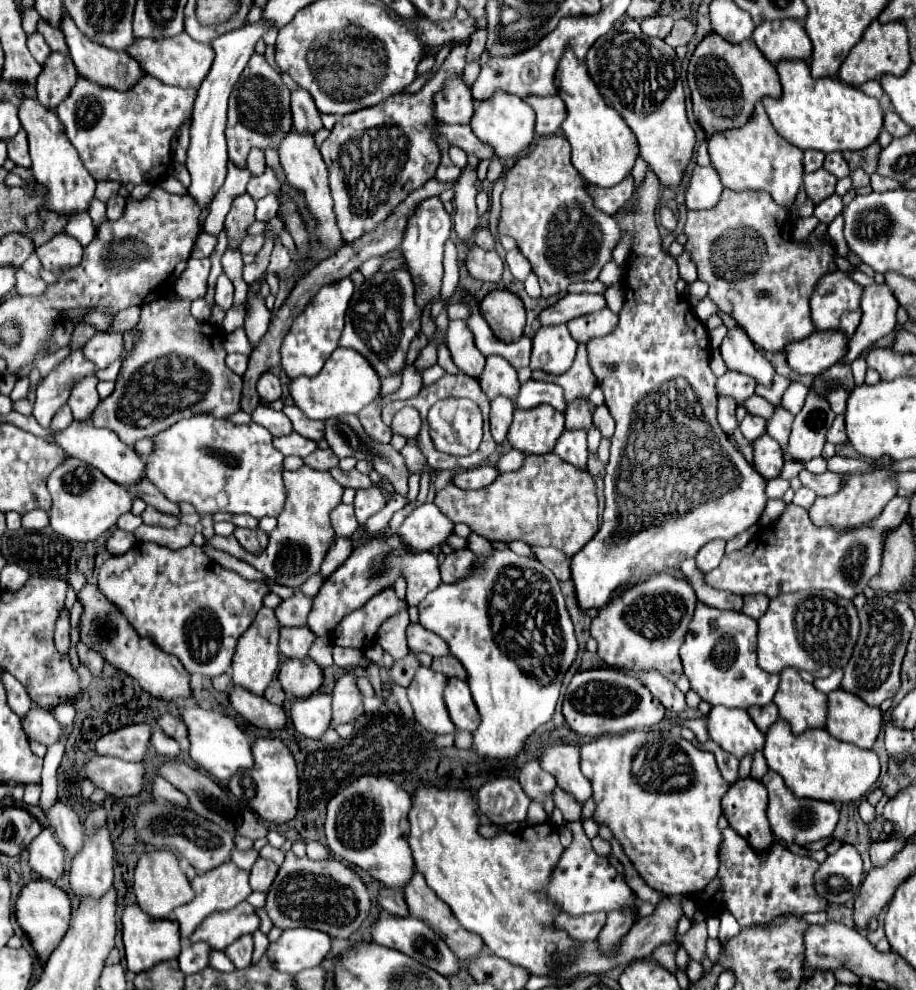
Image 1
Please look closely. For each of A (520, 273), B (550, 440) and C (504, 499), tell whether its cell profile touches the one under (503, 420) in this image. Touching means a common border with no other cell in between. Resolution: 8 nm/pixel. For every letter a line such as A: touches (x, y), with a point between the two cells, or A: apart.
A: apart
B: touches (509, 424)
C: apart

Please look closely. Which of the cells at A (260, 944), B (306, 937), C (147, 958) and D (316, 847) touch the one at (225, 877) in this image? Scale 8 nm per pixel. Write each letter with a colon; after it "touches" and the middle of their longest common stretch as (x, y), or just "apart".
A: apart
B: apart
C: touches (178, 929)
D: apart

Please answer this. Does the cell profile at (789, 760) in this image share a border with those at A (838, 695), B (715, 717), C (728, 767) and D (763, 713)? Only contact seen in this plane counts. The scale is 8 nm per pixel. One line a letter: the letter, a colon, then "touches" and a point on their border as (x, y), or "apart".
A: touches (845, 741)
B: touches (764, 741)
C: apart
D: touches (771, 725)

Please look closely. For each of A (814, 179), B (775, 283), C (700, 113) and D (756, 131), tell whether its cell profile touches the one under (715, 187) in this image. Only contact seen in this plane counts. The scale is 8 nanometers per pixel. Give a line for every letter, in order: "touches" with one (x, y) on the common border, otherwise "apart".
A: apart
B: touches (709, 208)
C: apart
D: touches (718, 174)

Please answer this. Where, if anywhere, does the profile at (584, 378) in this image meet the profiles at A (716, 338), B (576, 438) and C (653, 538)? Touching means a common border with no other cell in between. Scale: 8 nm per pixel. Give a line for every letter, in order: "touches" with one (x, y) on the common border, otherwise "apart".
A: apart
B: apart
C: touches (590, 366)

